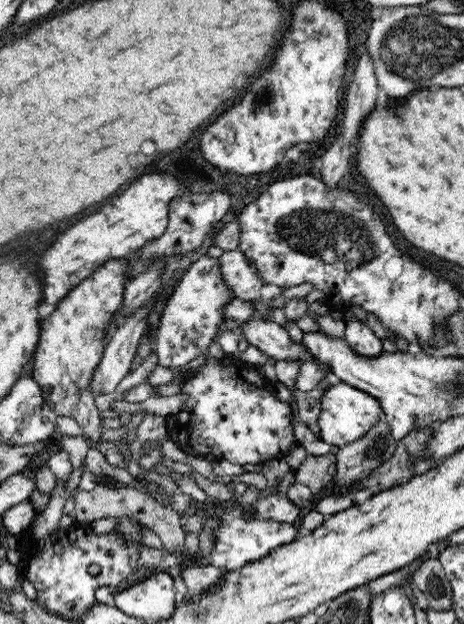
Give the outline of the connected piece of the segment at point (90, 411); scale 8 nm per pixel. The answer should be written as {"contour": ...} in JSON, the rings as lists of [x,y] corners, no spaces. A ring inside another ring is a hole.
{"contour":[[[126,257],[110,260],[66,293],[66,297],[58,301],[56,309],[48,317],[42,317],[38,345],[30,362],[32,378],[38,382],[42,396],[51,404],[56,415],[75,419],[92,443],[98,442],[98,449],[108,463],[123,469],[126,468],[117,445],[111,441],[101,443],[99,439],[102,434],[103,419],[100,418],[98,408],[94,404],[90,383],[108,341],[106,333],[110,321],[122,309],[124,289],[131,278],[128,274]]]}

